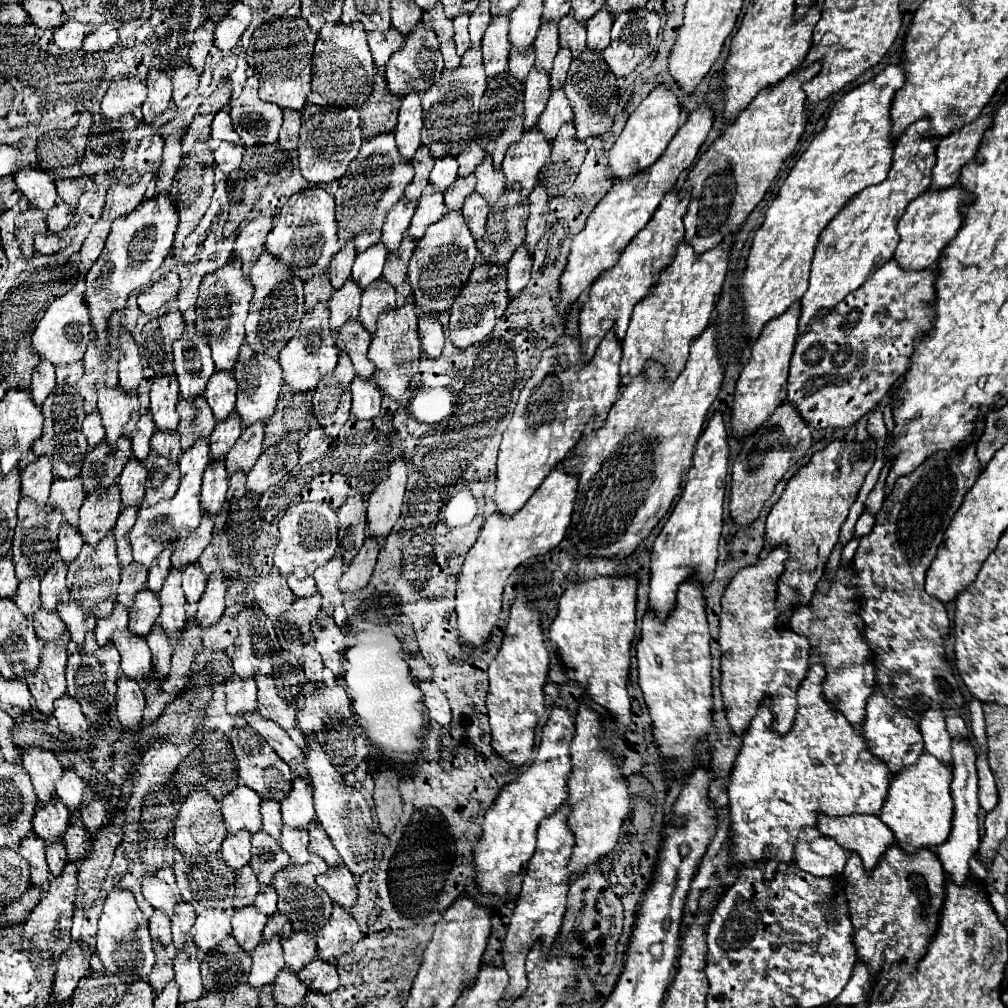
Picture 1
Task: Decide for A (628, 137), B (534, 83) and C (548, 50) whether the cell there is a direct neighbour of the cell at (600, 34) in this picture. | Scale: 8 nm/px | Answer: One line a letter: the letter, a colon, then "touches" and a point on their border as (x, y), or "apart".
A: apart
B: apart
C: apart

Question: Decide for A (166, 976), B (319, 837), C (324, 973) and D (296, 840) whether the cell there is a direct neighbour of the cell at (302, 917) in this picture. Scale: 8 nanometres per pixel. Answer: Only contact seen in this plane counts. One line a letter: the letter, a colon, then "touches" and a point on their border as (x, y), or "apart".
A: apart
B: touches (322, 858)
C: apart
D: touches (303, 863)

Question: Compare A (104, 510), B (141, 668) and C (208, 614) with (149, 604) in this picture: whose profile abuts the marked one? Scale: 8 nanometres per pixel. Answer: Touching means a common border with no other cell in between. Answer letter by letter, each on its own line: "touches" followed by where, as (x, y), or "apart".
A: apart
B: touches (135, 635)
C: apart

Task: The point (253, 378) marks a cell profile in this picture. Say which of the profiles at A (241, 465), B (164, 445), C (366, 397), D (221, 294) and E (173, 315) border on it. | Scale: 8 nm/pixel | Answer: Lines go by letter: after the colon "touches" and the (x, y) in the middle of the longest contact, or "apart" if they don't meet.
A: touches (253, 424)
B: apart
C: apart
D: touches (237, 357)
E: apart

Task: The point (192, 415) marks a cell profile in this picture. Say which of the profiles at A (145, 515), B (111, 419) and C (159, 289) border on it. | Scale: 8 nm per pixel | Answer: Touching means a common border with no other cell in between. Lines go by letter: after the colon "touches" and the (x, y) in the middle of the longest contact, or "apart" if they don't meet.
A: touches (194, 444)
B: apart
C: apart

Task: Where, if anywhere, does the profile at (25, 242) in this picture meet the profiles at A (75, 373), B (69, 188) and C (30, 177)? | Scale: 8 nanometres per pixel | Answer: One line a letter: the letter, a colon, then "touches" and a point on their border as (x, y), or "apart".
A: apart
B: apart
C: touches (37, 209)

